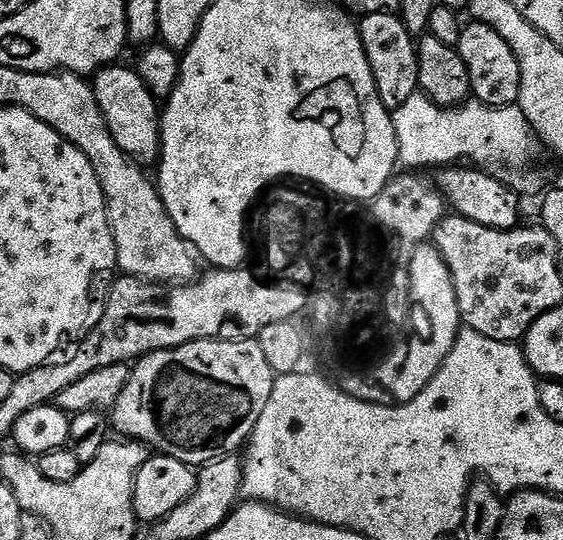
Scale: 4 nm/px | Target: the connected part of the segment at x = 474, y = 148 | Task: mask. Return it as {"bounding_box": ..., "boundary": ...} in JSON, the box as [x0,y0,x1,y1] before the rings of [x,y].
{"bounding_box":[391,92,542,195],"boundary":[[[417,92],[402,104],[402,108],[391,111],[394,132],[398,140],[399,165],[412,172],[427,171],[427,166],[444,168],[449,164],[471,164],[486,174],[493,174],[499,182],[505,182],[517,195],[532,194],[540,186],[540,174],[532,167],[536,153],[542,150],[542,143],[536,137],[530,120],[521,112],[519,105],[487,106],[475,100],[461,106],[439,106],[422,92]]]}

